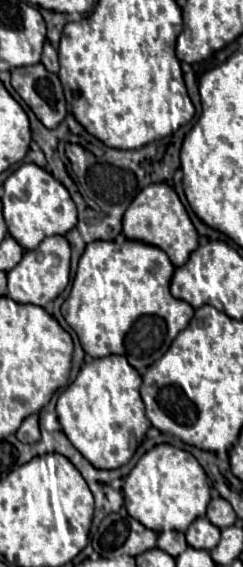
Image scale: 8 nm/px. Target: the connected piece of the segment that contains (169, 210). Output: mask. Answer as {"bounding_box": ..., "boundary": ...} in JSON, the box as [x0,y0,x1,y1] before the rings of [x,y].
{"bounding_box":[124,183,198,267],"boundary":[[[152,183],[144,187],[124,213],[124,235],[134,241],[150,243],[166,251],[170,261],[180,267],[188,261],[188,255],[198,247],[198,231],[192,225],[180,197],[168,183]]]}

